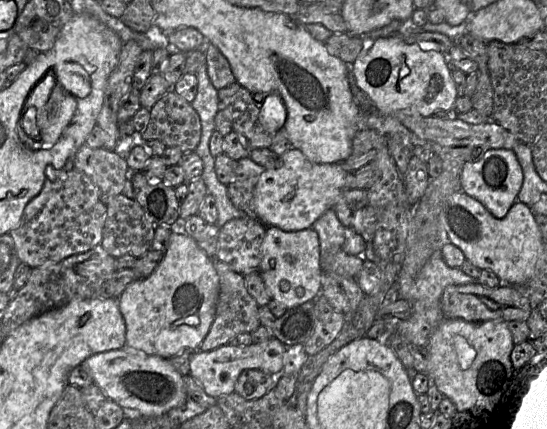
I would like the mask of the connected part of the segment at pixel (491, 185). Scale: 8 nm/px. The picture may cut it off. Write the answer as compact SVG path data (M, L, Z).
M490 149L479 160L465 163L460 181L463 192L478 200L495 218L502 219L517 201L523 184L523 172L513 150Z

